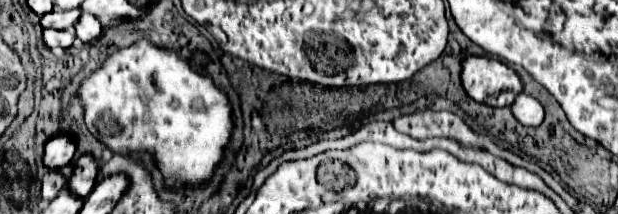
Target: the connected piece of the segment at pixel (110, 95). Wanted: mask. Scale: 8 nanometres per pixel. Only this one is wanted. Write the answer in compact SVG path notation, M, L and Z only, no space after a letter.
M146 39L136 41L130 47L110 55L104 65L82 83L78 93L84 101L84 121L90 133L112 151L152 149L168 185L204 185L210 179L214 165L222 159L222 149L226 147L232 129L228 97L218 87L214 87L208 77L192 71L190 65L182 61L174 51L158 49Z

